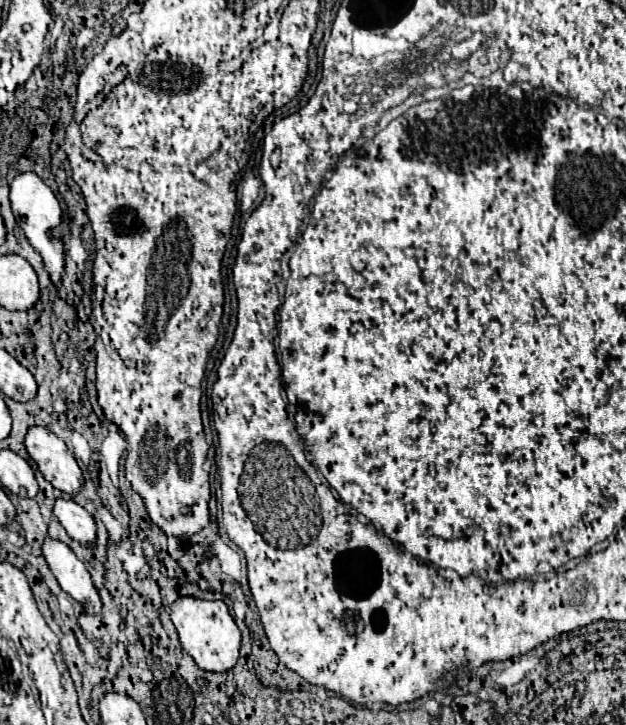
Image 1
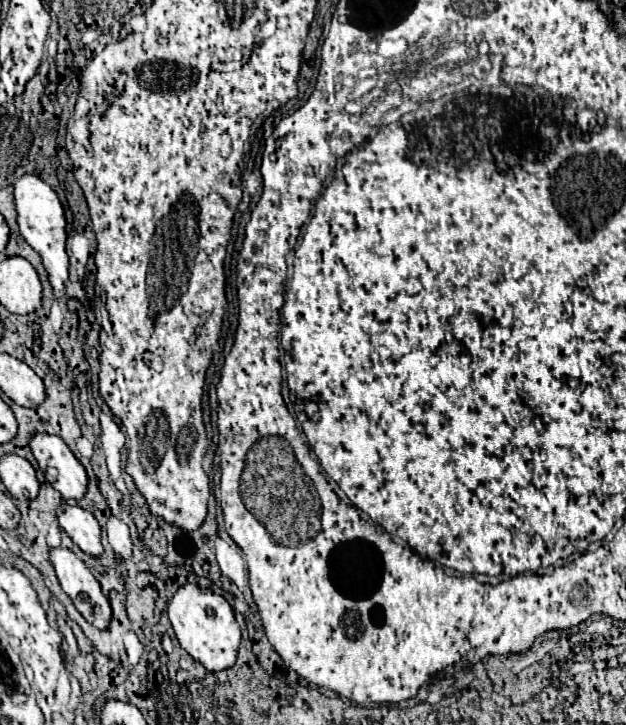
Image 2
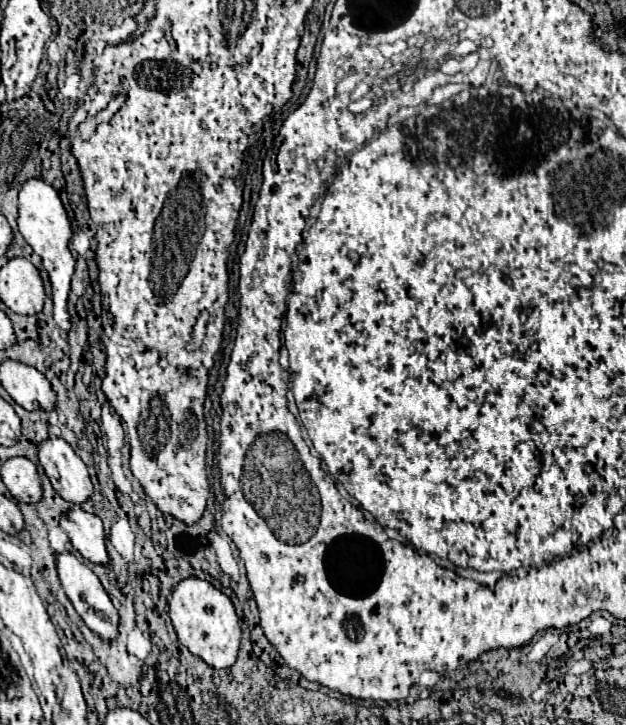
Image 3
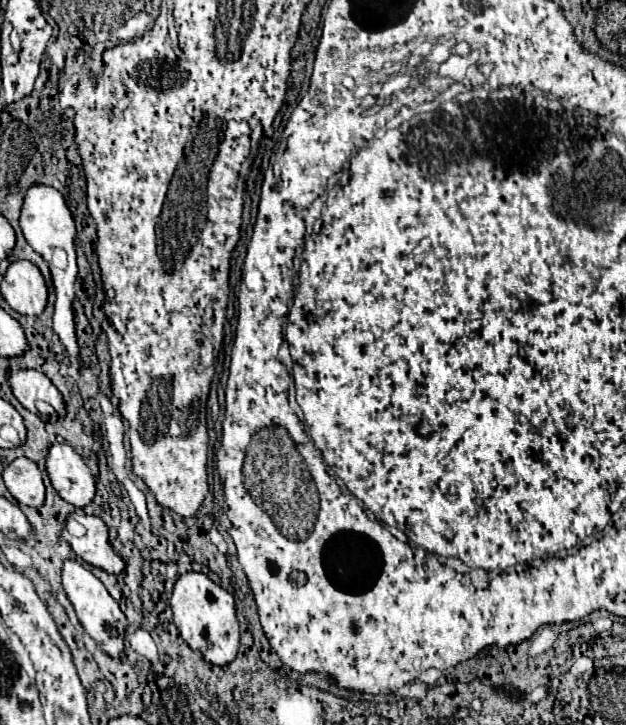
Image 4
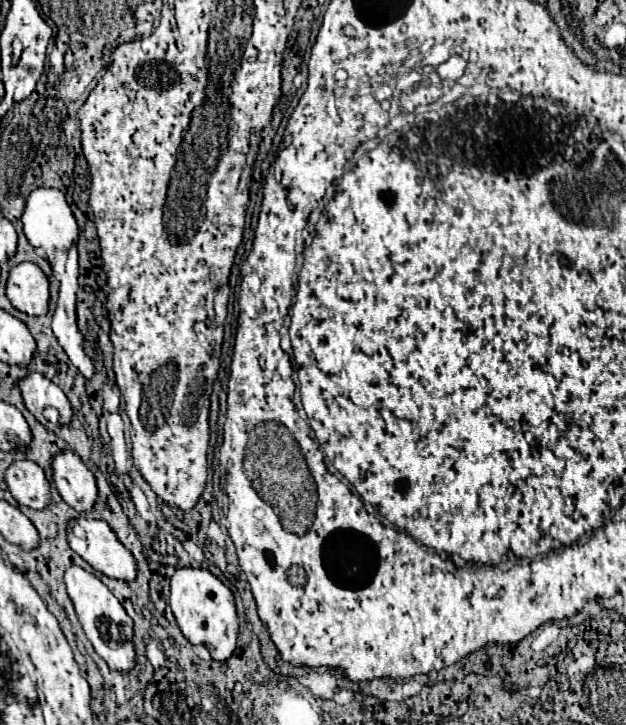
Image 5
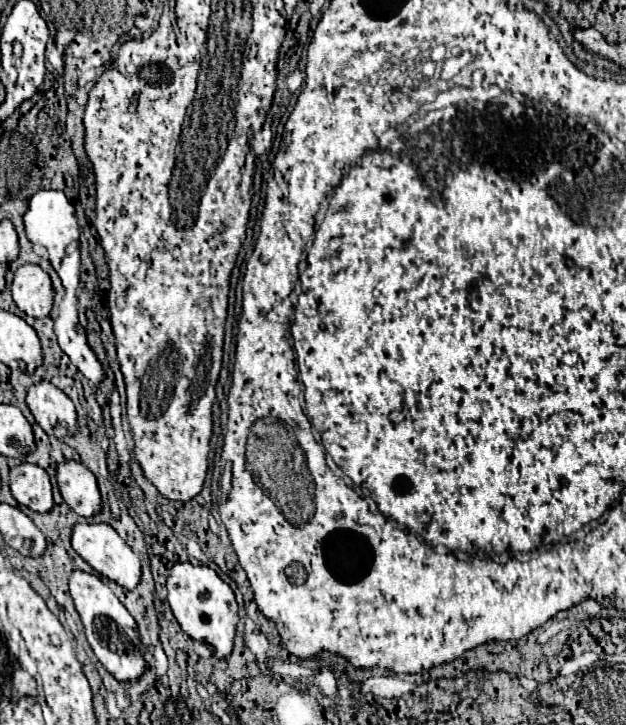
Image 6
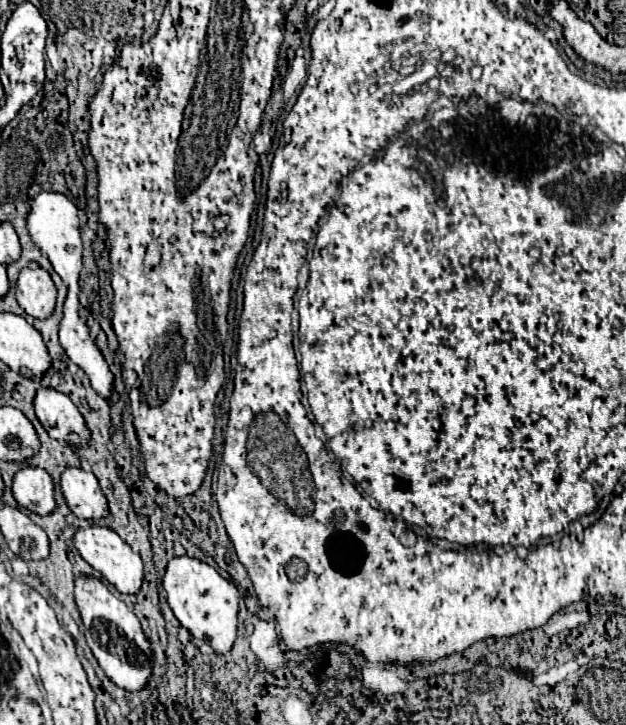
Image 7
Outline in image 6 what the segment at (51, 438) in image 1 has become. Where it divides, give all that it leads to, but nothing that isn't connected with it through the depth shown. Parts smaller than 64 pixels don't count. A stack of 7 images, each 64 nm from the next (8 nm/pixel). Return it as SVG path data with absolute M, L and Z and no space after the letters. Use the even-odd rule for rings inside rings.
M66 460L58 466L58 486L64 502L80 516L94 516L102 510L96 476L80 462Z

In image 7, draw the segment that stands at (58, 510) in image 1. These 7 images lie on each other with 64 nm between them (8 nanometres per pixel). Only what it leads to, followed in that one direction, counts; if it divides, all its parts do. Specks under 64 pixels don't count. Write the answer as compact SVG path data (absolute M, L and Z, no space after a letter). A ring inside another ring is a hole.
M90 526L78 530L76 538L76 548L82 554L82 558L98 570L118 592L122 594L136 594L140 592L142 580L144 580L144 570L142 570L142 558L132 552L132 548L110 528L100 528L100 526Z

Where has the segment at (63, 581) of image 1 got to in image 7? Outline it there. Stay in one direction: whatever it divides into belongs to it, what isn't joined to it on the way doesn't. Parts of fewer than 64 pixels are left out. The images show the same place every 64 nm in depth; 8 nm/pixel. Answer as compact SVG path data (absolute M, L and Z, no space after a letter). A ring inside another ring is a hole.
M80 576L76 580L76 604L86 626L88 646L94 658L98 660L100 668L106 672L106 676L122 690L128 692L144 690L152 676L154 652L148 638L142 632L136 614L94 576Z

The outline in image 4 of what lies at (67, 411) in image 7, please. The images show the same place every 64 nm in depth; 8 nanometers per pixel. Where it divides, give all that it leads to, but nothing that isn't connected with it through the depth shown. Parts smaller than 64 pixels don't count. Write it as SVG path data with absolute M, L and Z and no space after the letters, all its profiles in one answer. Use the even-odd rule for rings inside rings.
M12 370L10 372L10 388L26 410L38 414L36 402L48 402L50 406L56 408L60 418L66 416L66 404L64 404L60 390L42 372L38 372L38 370Z

